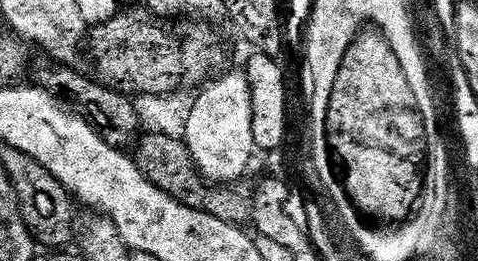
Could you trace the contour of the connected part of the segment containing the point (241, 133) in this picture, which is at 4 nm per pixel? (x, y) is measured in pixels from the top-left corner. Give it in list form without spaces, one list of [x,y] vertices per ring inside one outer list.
[[[240,70],[231,73],[221,73],[208,80],[194,96],[187,127],[183,135],[188,152],[191,153],[196,167],[209,182],[233,183],[236,182],[245,171],[251,153],[254,154],[254,138],[251,134],[251,103],[250,87],[244,72]]]

